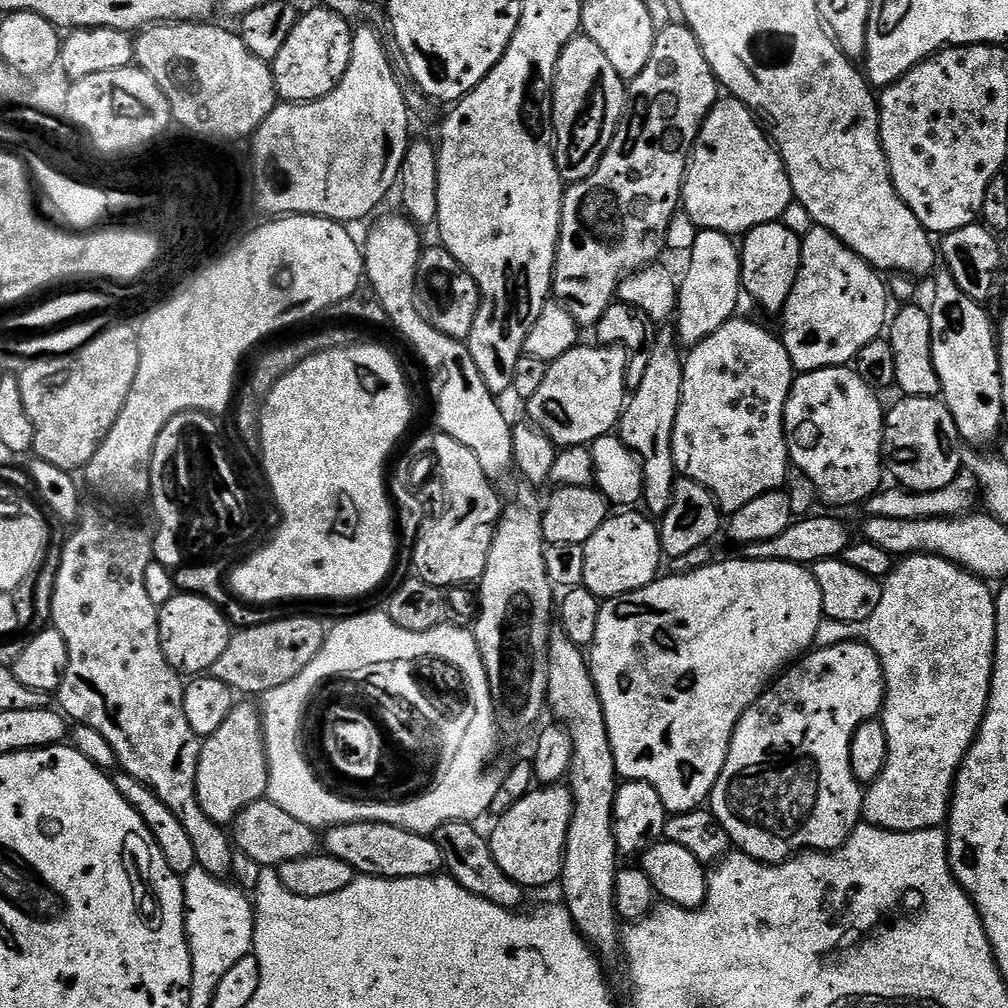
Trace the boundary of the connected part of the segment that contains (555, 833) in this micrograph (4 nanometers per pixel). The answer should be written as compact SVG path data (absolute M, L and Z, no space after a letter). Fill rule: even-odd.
M563 783L533 787L495 821L490 843L494 862L525 890L555 885L564 868L566 838L572 821L572 789Z

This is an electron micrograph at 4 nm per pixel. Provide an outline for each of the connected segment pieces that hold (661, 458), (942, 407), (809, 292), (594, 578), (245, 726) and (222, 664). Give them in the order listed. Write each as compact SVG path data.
M673 329L660 331L654 338L654 359L651 360L642 380L635 385L634 394L629 395L624 412L620 416L618 435L629 450L636 453L644 467L643 507L653 517L662 518L672 501L672 488L678 473L672 457L672 435L674 422L678 418L678 406L684 381L683 355Z
M904 396L893 408L889 407L884 422L884 450L886 453L886 468L897 480L901 489L910 492L933 492L942 490L942 486L950 486L957 476L961 475L964 464L962 441L958 434L958 426L954 426L954 418L950 410L940 398L918 398Z
M813 226L802 236L801 270L782 311L782 339L786 346L786 354L790 354L793 369L803 374L817 372L823 368L851 365L862 346L881 339L890 320L888 304L890 305L890 293L885 277L858 254L854 254L854 250L847 248L830 230Z
M620 510L609 515L608 520L602 522L602 526L598 526L584 543L586 574L583 587L589 588L596 596L621 596L645 588L661 575L662 549L657 521L643 511L636 511L640 510Z
M233 703L226 722L203 741L196 775L198 802L215 824L231 825L248 804L268 795L268 754L264 747L264 721L255 703Z
M292 616L289 620L272 620L269 624L256 624L253 628L244 628L233 631L230 638L230 646L226 646L222 658L214 662L210 674L226 686L232 688L233 693L245 692L245 697L260 698L265 692L274 690L286 682L290 682L301 670L311 662L314 655L314 643L312 644L312 620L308 616Z

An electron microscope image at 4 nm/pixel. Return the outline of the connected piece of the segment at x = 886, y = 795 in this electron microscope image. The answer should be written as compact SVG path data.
M913 554L901 559L888 573L882 584L884 593L878 602L878 607L874 609L874 614L865 620L863 624L847 624L837 620L827 618L820 621L816 644L822 648L829 648L835 644L841 644L847 640L858 640L868 644L878 654L882 662L884 671L884 707L882 709L882 723L886 730L886 742L888 743L888 754L886 756L886 766L882 774L873 784L867 785L864 792L863 819L876 828L885 828L891 832L921 832L927 828L939 828L947 821L948 810L952 802L952 788L956 784L956 775L960 773L962 762L970 750L970 746L975 742L976 735L980 729L980 723L984 720L984 715L988 709L988 699L990 698L990 686L992 685L992 667L996 657L996 601L994 592L980 577L969 572L967 568L960 567L953 560L943 560L940 556L925 556L923 554Z

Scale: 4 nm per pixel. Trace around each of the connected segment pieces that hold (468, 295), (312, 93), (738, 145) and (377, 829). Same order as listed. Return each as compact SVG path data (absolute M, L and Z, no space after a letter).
M442 246L425 247L416 264L416 308L434 330L461 342L467 341L480 309L480 287L475 278L464 269Z
M327 6L312 8L305 16L303 13L290 30L290 38L286 38L282 50L278 50L275 60L271 61L277 97L289 104L308 104L312 100L320 100L330 95L350 66L353 31L353 25L349 21Z
M735 98L717 99L716 105L700 126L696 142L688 158L688 170L684 174L682 208L698 229L723 232L731 238L748 233L763 223L774 223L781 219L784 211L794 201L792 183L784 160L771 139L756 125L753 109Z
M354 820L350 824L329 828L323 833L322 848L325 853L334 858L342 858L361 876L381 876L382 878L422 878L435 876L445 867L442 850L436 845L431 835L418 832L408 832L393 824L379 824L373 820Z

